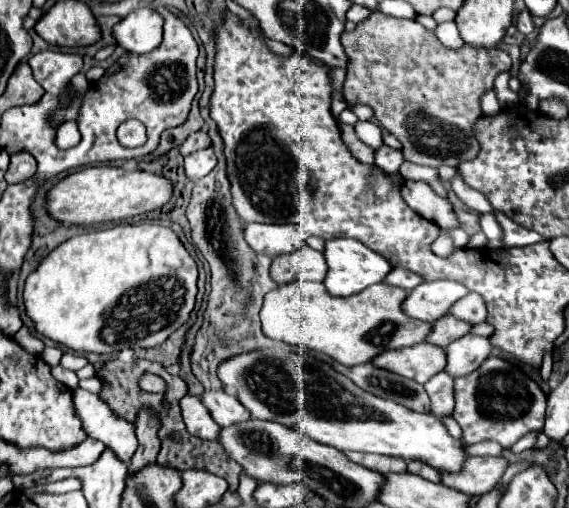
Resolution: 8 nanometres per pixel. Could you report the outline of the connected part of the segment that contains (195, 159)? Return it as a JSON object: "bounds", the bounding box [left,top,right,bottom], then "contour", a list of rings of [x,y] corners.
{"bounds":[185,148,217,180],"contour":[[[207,148],[207,150],[199,150],[195,154],[189,154],[185,158],[185,174],[189,180],[199,180],[203,178],[205,174],[209,174],[217,164],[217,158],[213,154],[213,148]]]}

